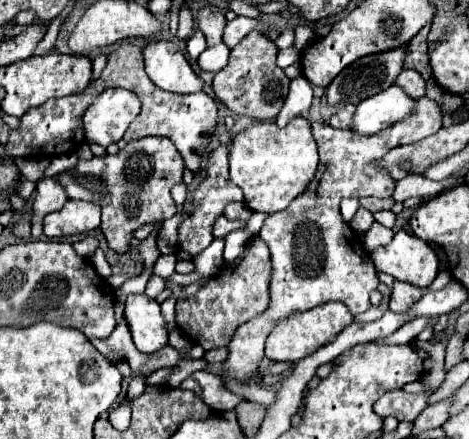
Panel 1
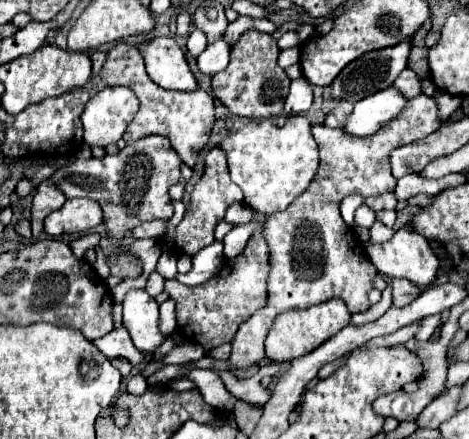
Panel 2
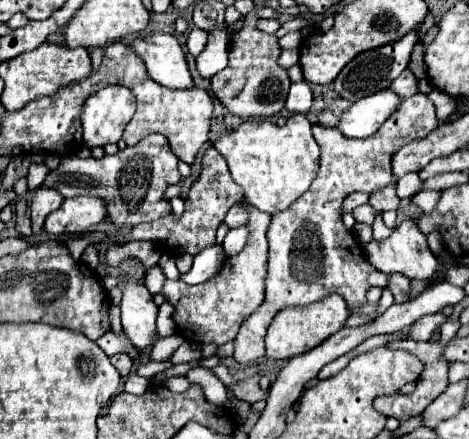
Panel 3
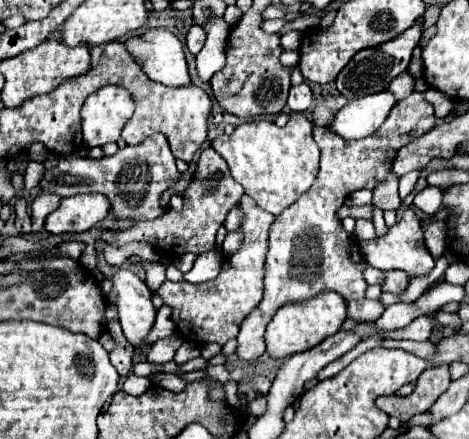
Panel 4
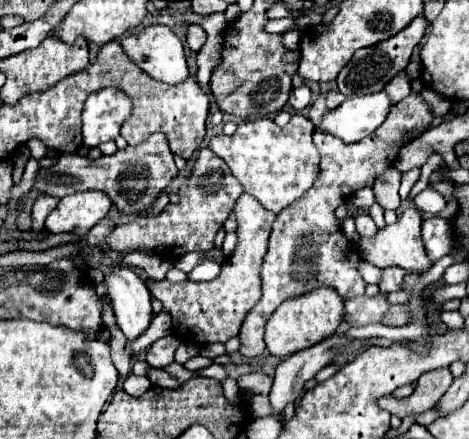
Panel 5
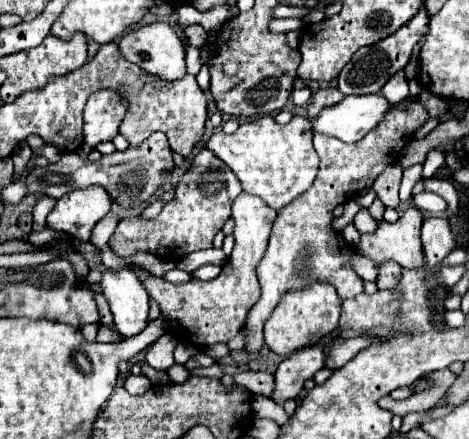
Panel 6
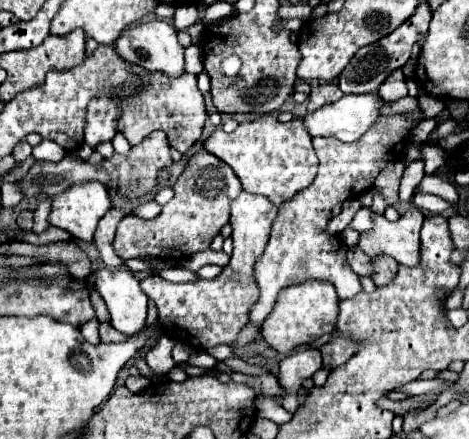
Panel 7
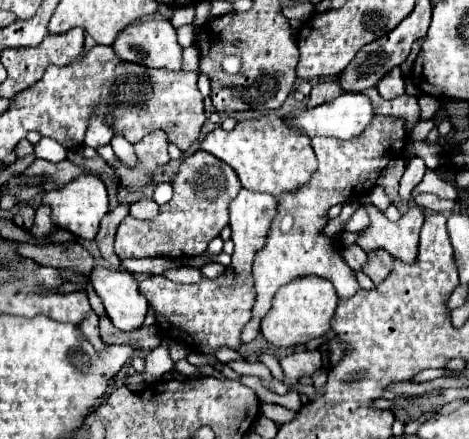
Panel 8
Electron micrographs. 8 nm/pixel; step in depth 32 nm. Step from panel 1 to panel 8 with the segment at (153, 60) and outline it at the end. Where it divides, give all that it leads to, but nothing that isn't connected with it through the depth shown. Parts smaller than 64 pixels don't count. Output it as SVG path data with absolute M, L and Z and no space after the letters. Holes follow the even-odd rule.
M148 20L130 24L118 34L112 48L122 60L142 64L146 68L166 68L170 72L178 72L182 68L182 46L178 44L176 30L168 20Z

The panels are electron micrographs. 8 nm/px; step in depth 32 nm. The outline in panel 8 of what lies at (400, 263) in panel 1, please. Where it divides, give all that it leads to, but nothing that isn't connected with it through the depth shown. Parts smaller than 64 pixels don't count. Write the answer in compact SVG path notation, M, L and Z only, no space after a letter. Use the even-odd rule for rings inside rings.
M368 204L366 210L370 214L370 228L358 234L356 244L368 254L376 250L386 250L392 258L398 258L406 264L414 264L424 212L418 206L412 206L398 222L390 222L372 204Z

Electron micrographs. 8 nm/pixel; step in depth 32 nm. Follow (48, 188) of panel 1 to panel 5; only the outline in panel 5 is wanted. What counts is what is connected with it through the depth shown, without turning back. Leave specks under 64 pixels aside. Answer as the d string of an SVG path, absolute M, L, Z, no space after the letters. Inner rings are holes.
M42 194L34 206L32 206L32 230L42 230L44 228L44 220L46 216L56 208L56 204L60 202L60 198L56 196L48 196L48 194Z

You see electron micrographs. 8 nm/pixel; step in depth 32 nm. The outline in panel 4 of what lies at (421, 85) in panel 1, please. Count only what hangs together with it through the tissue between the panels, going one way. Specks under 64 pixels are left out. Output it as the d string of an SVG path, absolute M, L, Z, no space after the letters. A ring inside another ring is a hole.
M404 70L400 76L396 76L396 80L392 80L392 84L388 86L388 90L390 90L398 100L410 96L410 94L414 92L414 78L412 78L412 74L410 74L408 70Z

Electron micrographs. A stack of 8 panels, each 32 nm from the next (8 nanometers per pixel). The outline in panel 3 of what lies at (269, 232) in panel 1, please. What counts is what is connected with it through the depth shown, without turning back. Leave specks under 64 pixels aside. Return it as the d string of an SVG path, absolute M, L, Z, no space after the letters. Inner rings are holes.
M422 93L415 94L410 98L405 98L398 110L392 114L392 118L372 136L368 138L346 138L342 136L336 128L326 128L326 126L314 126L314 140L320 146L320 170L314 178L314 182L310 184L308 192L304 192L304 196L300 196L296 202L292 202L284 212L278 212L272 216L272 224L268 226L268 244L270 244L270 254L268 254L268 278L266 278L266 300L264 304L244 320L244 324L240 326L240 332L234 338L234 354L232 358L238 364L250 364L256 362L258 358L264 356L264 336L268 330L268 324L272 322L272 318L290 306L306 306L312 302L318 302L330 294L340 294L348 308L362 308L366 304L366 292L370 288L368 284L368 274L374 272L372 264L368 264L366 256L362 254L358 240L352 236L350 230L346 230L344 222L342 222L342 214L340 214L340 204L342 200L352 194L352 192L366 192L366 194L374 194L390 184L396 184L396 178L392 176L392 168L390 168L390 160L392 154L396 152L396 148L402 148L404 144L412 142L412 140L420 139L422 136L428 136L430 130L434 130L438 126L438 118L436 118L436 108L434 104L428 100L428 96Z

